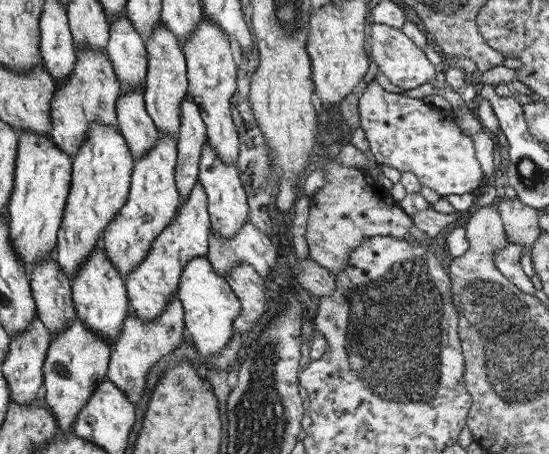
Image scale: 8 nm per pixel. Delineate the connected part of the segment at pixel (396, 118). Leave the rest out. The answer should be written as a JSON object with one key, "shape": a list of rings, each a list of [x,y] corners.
{"shape":[[[370,81],[364,87],[366,89],[358,99],[358,121],[376,165],[392,167],[398,173],[412,173],[420,185],[430,187],[442,197],[474,193],[480,189],[486,177],[476,161],[472,137],[456,127],[452,111],[434,111],[420,99],[386,93],[376,81]]]}

